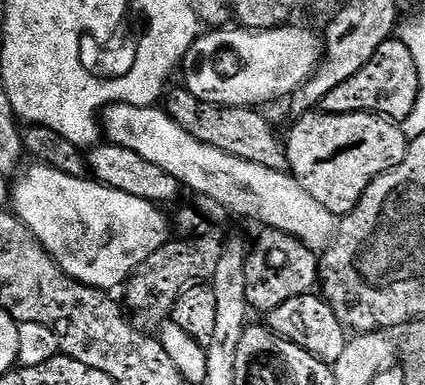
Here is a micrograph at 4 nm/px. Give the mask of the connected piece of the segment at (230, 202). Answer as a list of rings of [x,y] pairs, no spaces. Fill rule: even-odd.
[[[109,105],[102,114],[102,133],[111,144],[118,147],[130,147],[130,151],[138,151],[142,159],[162,167],[162,171],[174,175],[185,190],[193,189],[193,194],[209,196],[222,203],[229,214],[245,217],[248,221],[257,221],[265,230],[277,229],[291,237],[297,237],[308,249],[323,251],[328,248],[338,228],[337,214],[326,211],[310,191],[306,191],[296,182],[291,172],[279,173],[270,167],[262,167],[258,163],[246,163],[246,159],[238,159],[234,155],[226,155],[226,151],[218,151],[218,147],[210,147],[206,143],[198,143],[188,131],[182,131],[174,119],[170,119],[163,108],[152,105]]]

